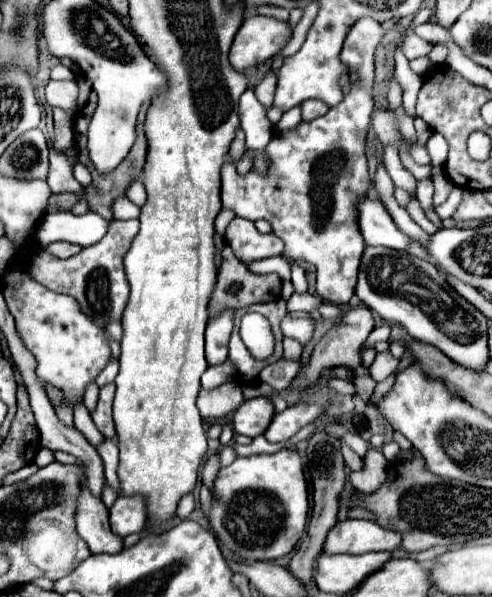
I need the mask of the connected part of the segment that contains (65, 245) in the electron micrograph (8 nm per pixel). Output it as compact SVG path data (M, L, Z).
M61 242L61 244L57 244L57 254L55 256L59 256L59 258L69 258L69 256L75 256L75 254L79 254L83 248L81 246L75 246L75 244L69 244L69 242Z

